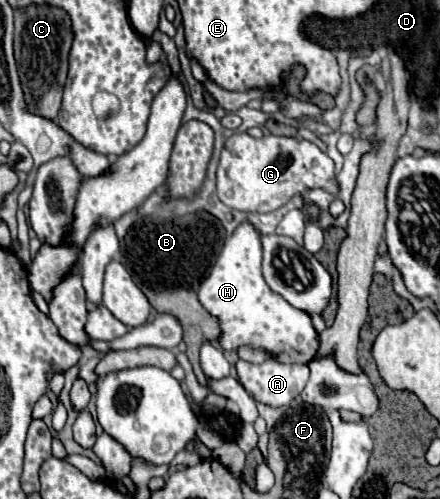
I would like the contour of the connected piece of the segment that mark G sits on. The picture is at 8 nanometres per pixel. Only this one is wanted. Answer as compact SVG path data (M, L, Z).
M247 132L233 134L231 138L227 138L217 168L217 194L225 206L243 212L273 212L281 208L285 202L289 202L293 196L305 194L307 190L313 188L323 188L333 196L337 196L339 192L333 160L311 140L293 138L293 136L275 136L275 134L265 134L263 138L255 140Z

